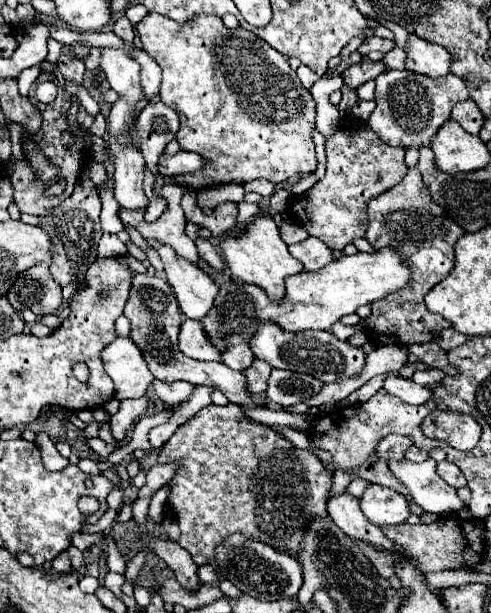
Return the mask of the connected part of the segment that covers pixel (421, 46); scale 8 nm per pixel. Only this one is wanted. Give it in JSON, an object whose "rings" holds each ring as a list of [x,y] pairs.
{"rings":[[[408,34],[408,50],[406,50],[406,68],[426,74],[430,78],[438,78],[450,72],[450,56],[446,48],[422,40],[414,34]]]}

